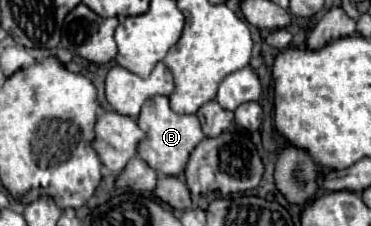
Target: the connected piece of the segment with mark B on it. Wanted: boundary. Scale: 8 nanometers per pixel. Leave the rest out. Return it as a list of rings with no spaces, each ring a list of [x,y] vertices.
[[[154,96],[144,102],[138,126],[146,132],[146,140],[140,142],[138,156],[154,170],[166,176],[178,176],[184,172],[190,152],[198,146],[198,142],[204,140],[204,132],[200,128],[196,114],[178,114],[170,108],[170,102],[166,96]]]

